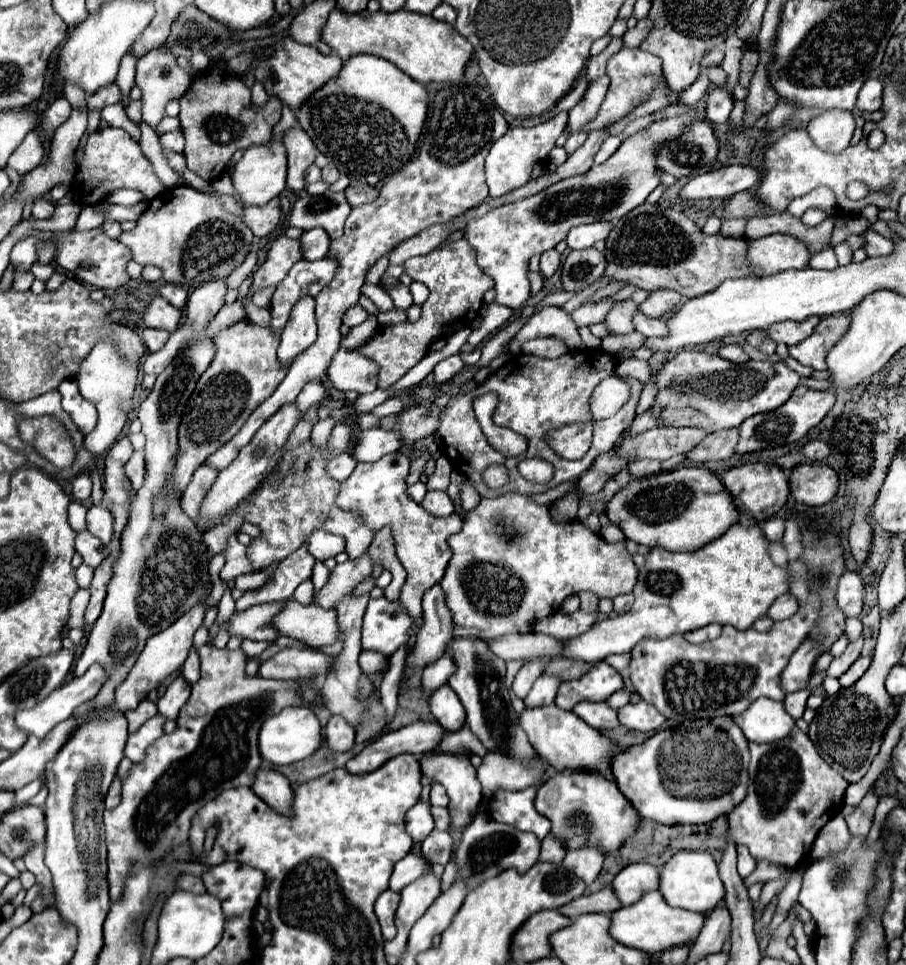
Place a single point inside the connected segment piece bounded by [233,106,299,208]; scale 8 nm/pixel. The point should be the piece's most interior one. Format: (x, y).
(260, 175)

